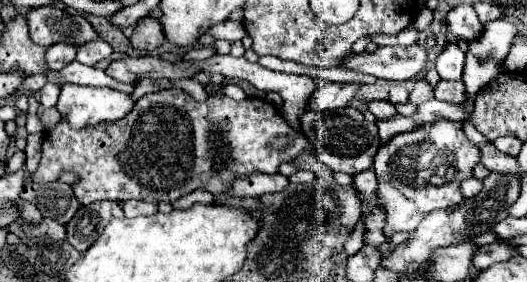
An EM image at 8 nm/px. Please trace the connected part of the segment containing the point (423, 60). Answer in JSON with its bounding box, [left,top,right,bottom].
[343,43,427,81]

